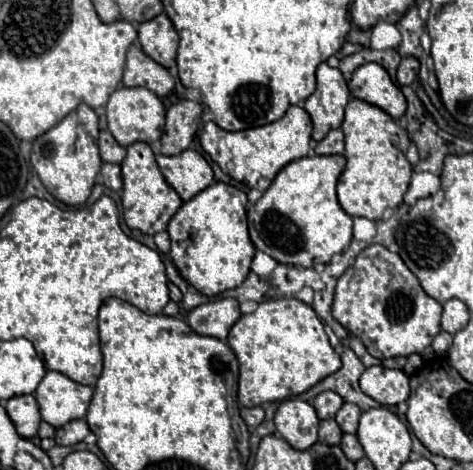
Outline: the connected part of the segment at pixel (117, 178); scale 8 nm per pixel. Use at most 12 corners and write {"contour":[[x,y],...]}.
{"contour":[[105,162],[101,166],[103,184],[121,190],[121,166]]}

